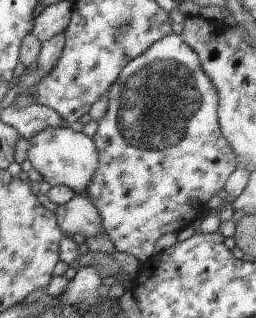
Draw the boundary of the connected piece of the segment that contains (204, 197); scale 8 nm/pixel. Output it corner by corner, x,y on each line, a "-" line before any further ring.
174,33
167,35
160,41
153,43
145,52
138,57
130,60
126,67
122,68
120,75
108,90
108,108
106,114
98,120
96,133
91,137
96,144
99,153
99,162
97,170
94,172
93,178
90,180
86,189
86,195
99,211
103,228
107,236
114,243
114,247
118,251
133,255
140,262
145,262
151,258
156,252
154,245
156,241
165,233
178,233
186,227
190,227
196,219
203,219
209,213
208,201
218,195
225,187
231,173
238,167
239,163
231,150
230,144
222,135
217,107
219,104
219,95
216,86
210,81
210,78
204,73
199,62
197,53
183,40
182,35

